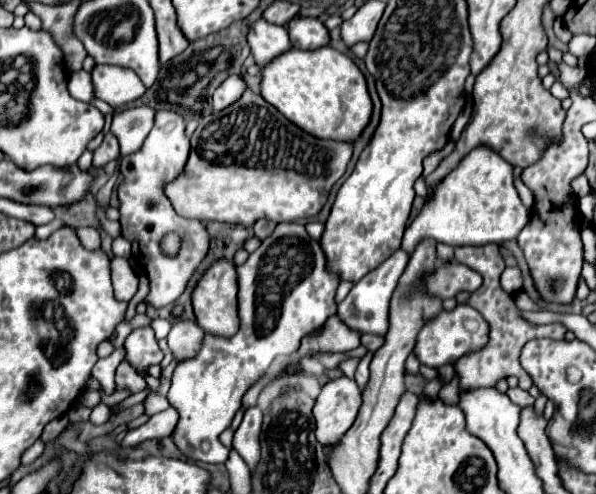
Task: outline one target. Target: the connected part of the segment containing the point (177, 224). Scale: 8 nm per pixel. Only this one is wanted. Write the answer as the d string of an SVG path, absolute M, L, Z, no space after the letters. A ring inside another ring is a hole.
M160 110L156 112L156 124L144 140L142 148L134 154L122 156L120 160L120 172L124 176L124 182L118 188L122 236L132 242L132 254L138 258L150 280L150 294L146 296L146 304L156 308L172 304L184 292L190 276L208 252L208 232L202 222L178 216L162 192L162 186L178 176L186 164L190 142L184 130L186 122L182 114L176 110ZM166 232L178 232L182 236L180 258L164 258L160 252L160 238Z

